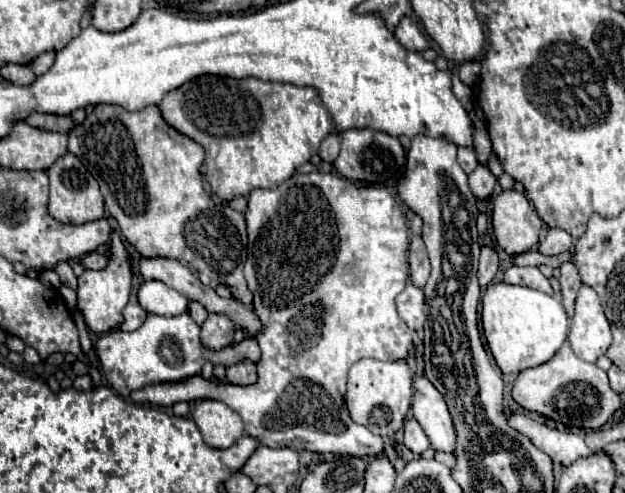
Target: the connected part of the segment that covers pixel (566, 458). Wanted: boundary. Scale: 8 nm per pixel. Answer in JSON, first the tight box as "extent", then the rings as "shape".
{"extent":[504,408,594,466],"shape":[[[504,408],[504,414],[508,418],[508,424],[530,438],[530,442],[538,450],[546,452],[554,464],[570,466],[576,458],[588,458],[588,454],[594,454],[578,434],[550,428],[546,422],[534,420],[522,412],[512,412],[510,408]]]}

